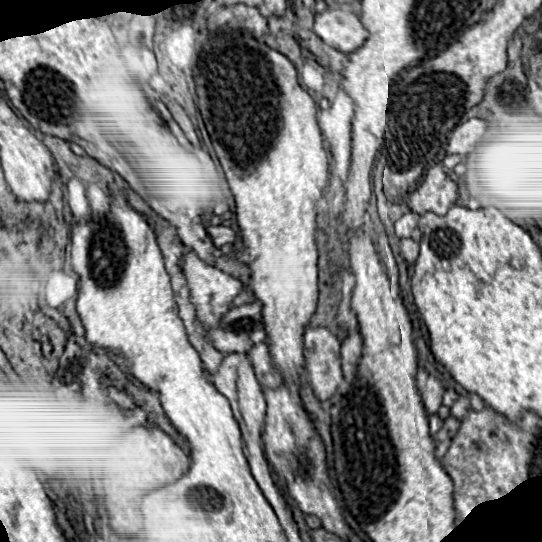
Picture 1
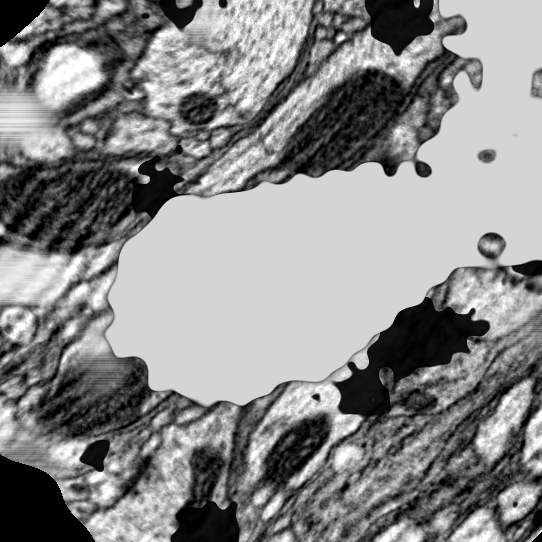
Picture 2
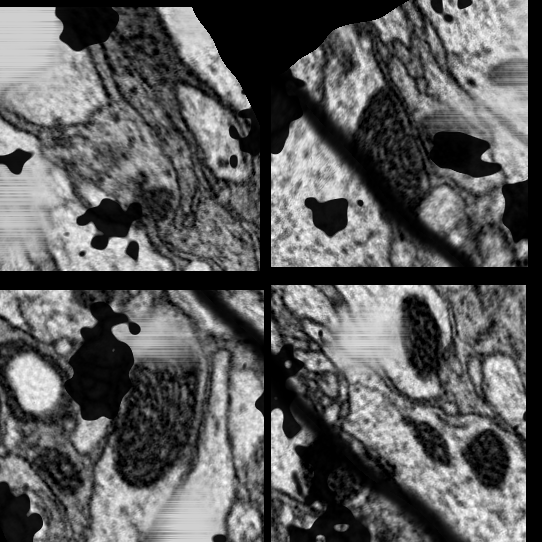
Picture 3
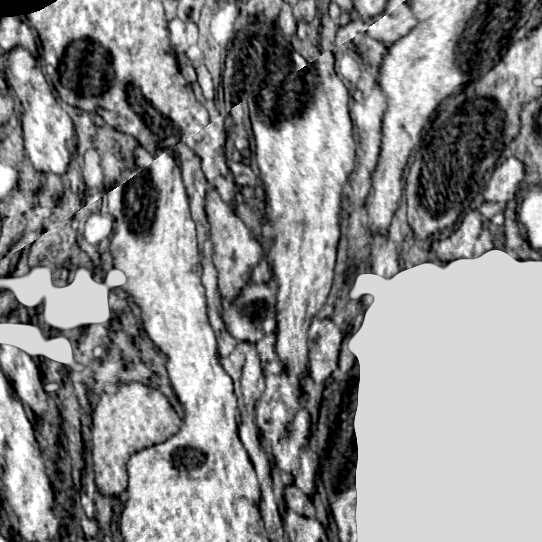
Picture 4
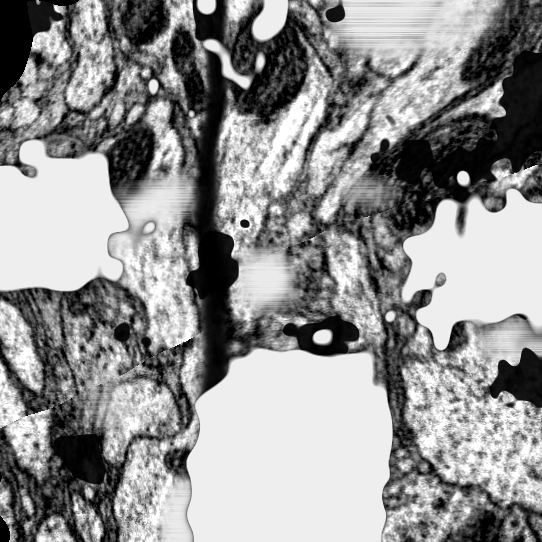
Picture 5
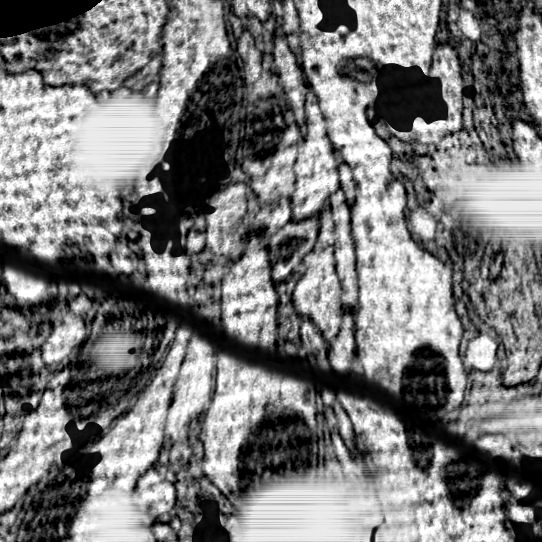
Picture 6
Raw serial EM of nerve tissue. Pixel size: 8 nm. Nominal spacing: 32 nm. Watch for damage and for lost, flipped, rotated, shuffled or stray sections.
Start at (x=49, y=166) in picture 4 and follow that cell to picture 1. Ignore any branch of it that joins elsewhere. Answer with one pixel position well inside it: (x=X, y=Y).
(x=28, y=165)

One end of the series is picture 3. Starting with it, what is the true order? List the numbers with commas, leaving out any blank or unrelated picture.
3, 6, 5, 2, 1, 4

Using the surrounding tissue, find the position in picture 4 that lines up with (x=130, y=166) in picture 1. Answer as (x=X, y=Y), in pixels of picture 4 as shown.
(x=144, y=125)

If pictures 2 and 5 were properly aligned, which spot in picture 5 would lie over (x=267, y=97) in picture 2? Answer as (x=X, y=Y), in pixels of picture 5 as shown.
(x=405, y=384)

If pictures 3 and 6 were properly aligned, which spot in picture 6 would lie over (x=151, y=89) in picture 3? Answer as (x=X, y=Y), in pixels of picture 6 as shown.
(x=496, y=122)

